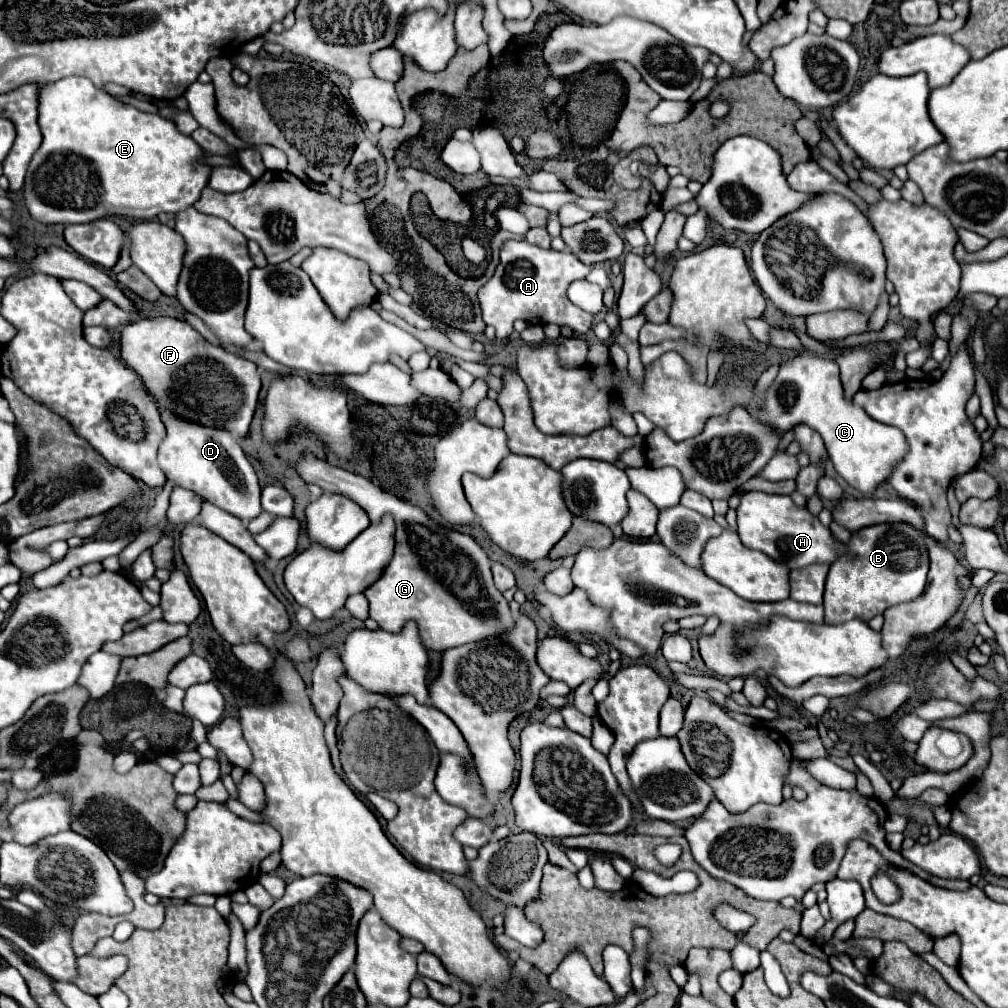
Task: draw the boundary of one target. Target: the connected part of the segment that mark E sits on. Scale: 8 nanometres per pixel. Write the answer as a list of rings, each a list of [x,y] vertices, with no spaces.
[[[82,76],[40,84],[38,124],[42,130],[42,148],[38,148],[30,160],[24,182],[24,202],[30,216],[42,224],[82,224],[108,216],[154,220],[162,212],[176,214],[200,198],[212,170],[210,166],[196,164],[206,152],[190,136],[180,134],[170,120],[122,104],[114,96],[94,88],[94,84]]]

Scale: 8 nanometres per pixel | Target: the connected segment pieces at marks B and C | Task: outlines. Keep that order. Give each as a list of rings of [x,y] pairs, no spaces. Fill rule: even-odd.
[[[888,522],[866,526],[852,534],[846,544],[848,556],[830,564],[824,590],[824,610],[828,624],[842,624],[852,618],[868,622],[886,608],[918,598],[926,586],[928,548],[924,532],[908,522]]]
[[[802,350],[794,358],[784,358],[778,376],[766,394],[766,404],[762,412],[758,412],[758,418],[768,420],[782,432],[788,432],[796,424],[808,424],[822,436],[836,472],[862,494],[874,492],[906,450],[904,434],[900,434],[900,430],[876,422],[846,398],[836,362],[816,356],[808,350]]]

